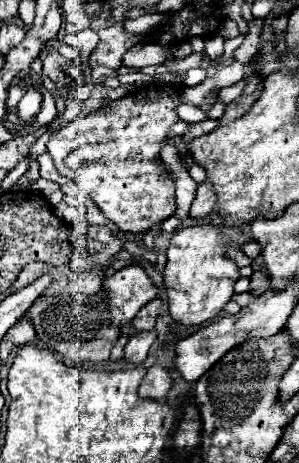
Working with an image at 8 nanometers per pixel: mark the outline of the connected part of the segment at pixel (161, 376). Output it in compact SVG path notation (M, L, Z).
M154 364L152 368L148 368L148 372L146 372L146 376L144 376L138 392L144 398L156 398L156 400L160 400L160 398L164 398L168 394L170 386L172 386L170 372L164 366Z

